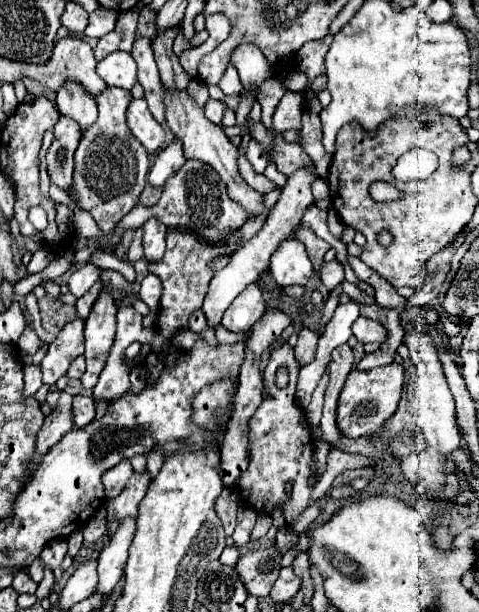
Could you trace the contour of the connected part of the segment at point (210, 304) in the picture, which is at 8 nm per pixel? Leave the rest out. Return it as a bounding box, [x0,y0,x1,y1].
[203,172,317,326]

